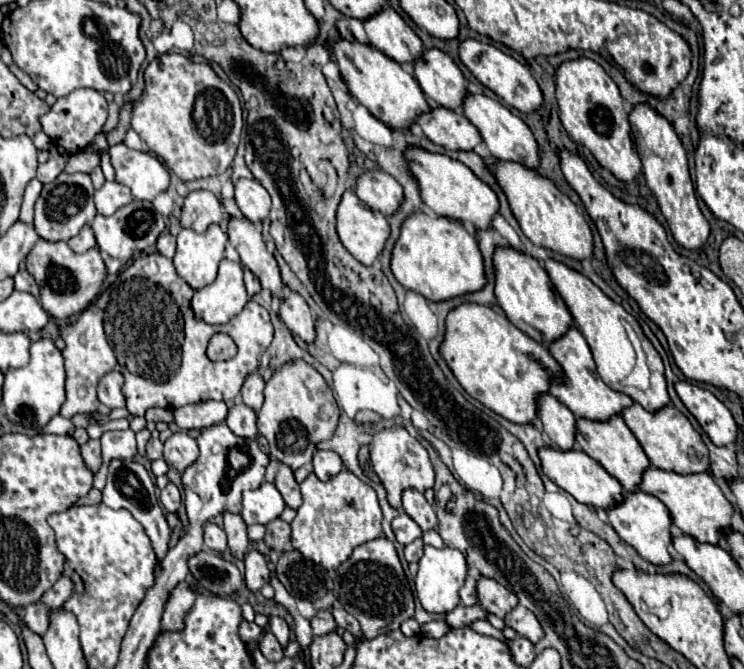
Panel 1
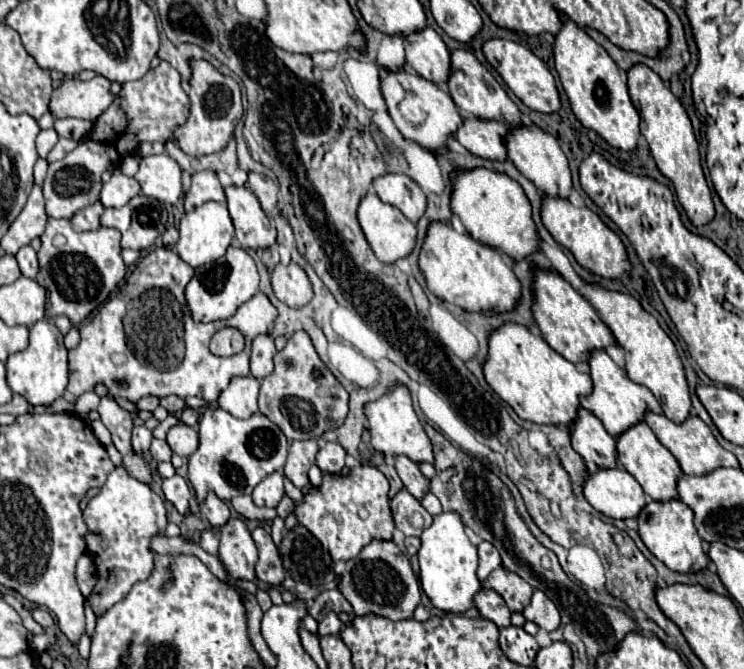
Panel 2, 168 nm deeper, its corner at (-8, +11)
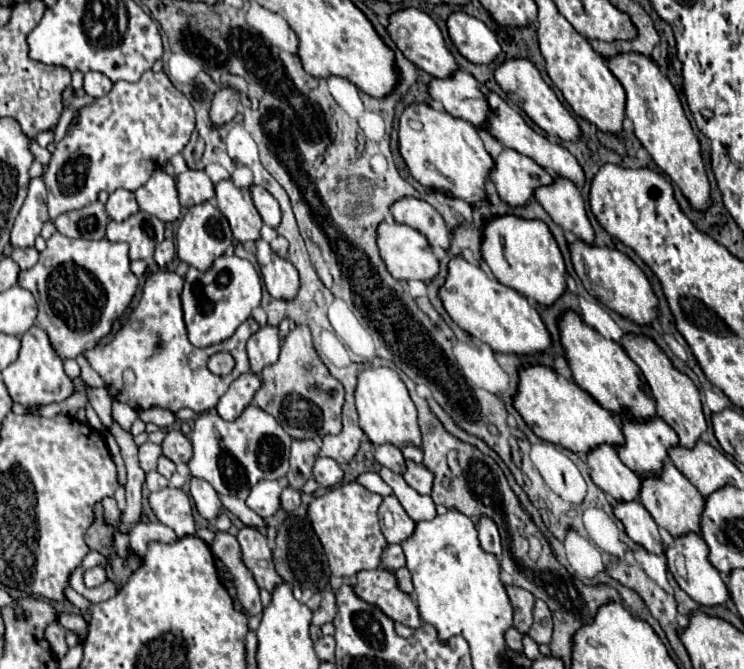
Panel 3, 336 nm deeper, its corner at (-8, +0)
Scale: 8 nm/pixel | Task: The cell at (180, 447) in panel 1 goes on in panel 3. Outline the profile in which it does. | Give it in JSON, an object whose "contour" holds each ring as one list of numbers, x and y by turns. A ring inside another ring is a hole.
{"contour":[[170,430,166,434,164,442,162,442,162,452,174,464,182,464,182,462,188,462,192,458,192,444,190,444,190,440,182,432]]}

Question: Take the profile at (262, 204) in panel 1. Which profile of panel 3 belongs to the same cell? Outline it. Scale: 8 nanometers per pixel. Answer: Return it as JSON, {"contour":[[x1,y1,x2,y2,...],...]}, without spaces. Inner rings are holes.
{"contour":[[252,186,250,192,252,192,254,206,258,208,264,224,276,228,280,224,280,206,276,204,276,198,268,190,264,190,262,186]]}

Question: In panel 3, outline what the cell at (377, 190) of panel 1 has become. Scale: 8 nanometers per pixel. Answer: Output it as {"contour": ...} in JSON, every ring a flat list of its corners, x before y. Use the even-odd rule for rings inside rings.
{"contour":[[404,196,390,206,390,214,396,222,408,224,428,238,432,246,448,250,450,246,450,228,444,224,442,216,426,202,414,196]]}

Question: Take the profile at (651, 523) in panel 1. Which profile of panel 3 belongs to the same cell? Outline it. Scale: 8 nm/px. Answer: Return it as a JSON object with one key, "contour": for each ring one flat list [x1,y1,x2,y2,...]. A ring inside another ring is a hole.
{"contour":[[688,532,684,536,672,536,672,546,664,546,664,556,666,556,666,562,668,562,668,570,670,574,674,576,674,580,678,582,678,586,690,596,694,598,698,604,702,606,716,606,716,604,724,604,728,600,728,588,720,576,720,572,716,568,712,568,712,564,708,562,708,546,706,542,696,534,696,532],[676,554,684,554,686,558,686,578,682,578,678,572,676,572,676,566,674,566,674,558]]}

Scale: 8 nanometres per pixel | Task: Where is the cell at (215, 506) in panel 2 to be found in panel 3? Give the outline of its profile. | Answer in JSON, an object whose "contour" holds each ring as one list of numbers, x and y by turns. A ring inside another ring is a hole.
{"contour":[[192,478,190,480,190,494,192,494,192,500,194,500,202,518,206,518,208,522,218,518,218,514,222,510,222,502,220,502,216,490,206,480]]}

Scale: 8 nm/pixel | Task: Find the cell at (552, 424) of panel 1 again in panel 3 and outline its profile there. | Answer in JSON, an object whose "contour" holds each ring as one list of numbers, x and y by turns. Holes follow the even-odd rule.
{"contour":[[600,444,588,452,586,464,592,482,614,500,636,500,640,490,640,476,636,476,608,444]]}

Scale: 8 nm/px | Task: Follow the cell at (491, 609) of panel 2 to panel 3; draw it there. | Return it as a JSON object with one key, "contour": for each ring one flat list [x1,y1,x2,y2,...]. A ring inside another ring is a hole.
{"contour":[[508,628,508,632,504,634,506,638,506,646,514,652,522,652,522,634,516,628]]}

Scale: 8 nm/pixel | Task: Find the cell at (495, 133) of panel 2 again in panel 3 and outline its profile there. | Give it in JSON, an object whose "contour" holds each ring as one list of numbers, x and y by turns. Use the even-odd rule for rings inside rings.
{"contour":[[502,148,502,152,494,158,490,180,496,186,500,198,512,206,518,206,532,198,534,188,550,184,552,176,532,158,512,148]]}

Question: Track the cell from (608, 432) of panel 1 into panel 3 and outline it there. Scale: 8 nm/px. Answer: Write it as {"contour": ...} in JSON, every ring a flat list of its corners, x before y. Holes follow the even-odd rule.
{"contour":[[664,460,664,472,660,472,660,476,650,476,648,480,640,482,640,502,652,514,656,524,666,528,672,536,680,536,690,530,698,532,700,528,704,496,682,476,682,472,670,460]]}

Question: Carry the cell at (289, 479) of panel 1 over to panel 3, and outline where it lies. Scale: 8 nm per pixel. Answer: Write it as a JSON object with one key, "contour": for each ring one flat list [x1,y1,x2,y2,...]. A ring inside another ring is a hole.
{"contour":[[294,440,290,452,290,470,288,470,288,484,296,490,302,490,306,480,312,476,314,462,318,458,320,446,314,440]]}

